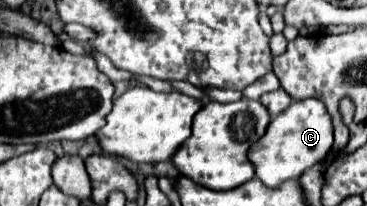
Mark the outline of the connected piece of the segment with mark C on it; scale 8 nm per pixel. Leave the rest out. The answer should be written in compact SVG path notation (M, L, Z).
M308 98L292 102L282 114L278 114L270 122L262 140L250 148L248 158L256 168L256 176L266 186L276 188L290 178L300 178L308 168L312 168L330 152L332 144L332 118L326 112L326 106L316 98Z

